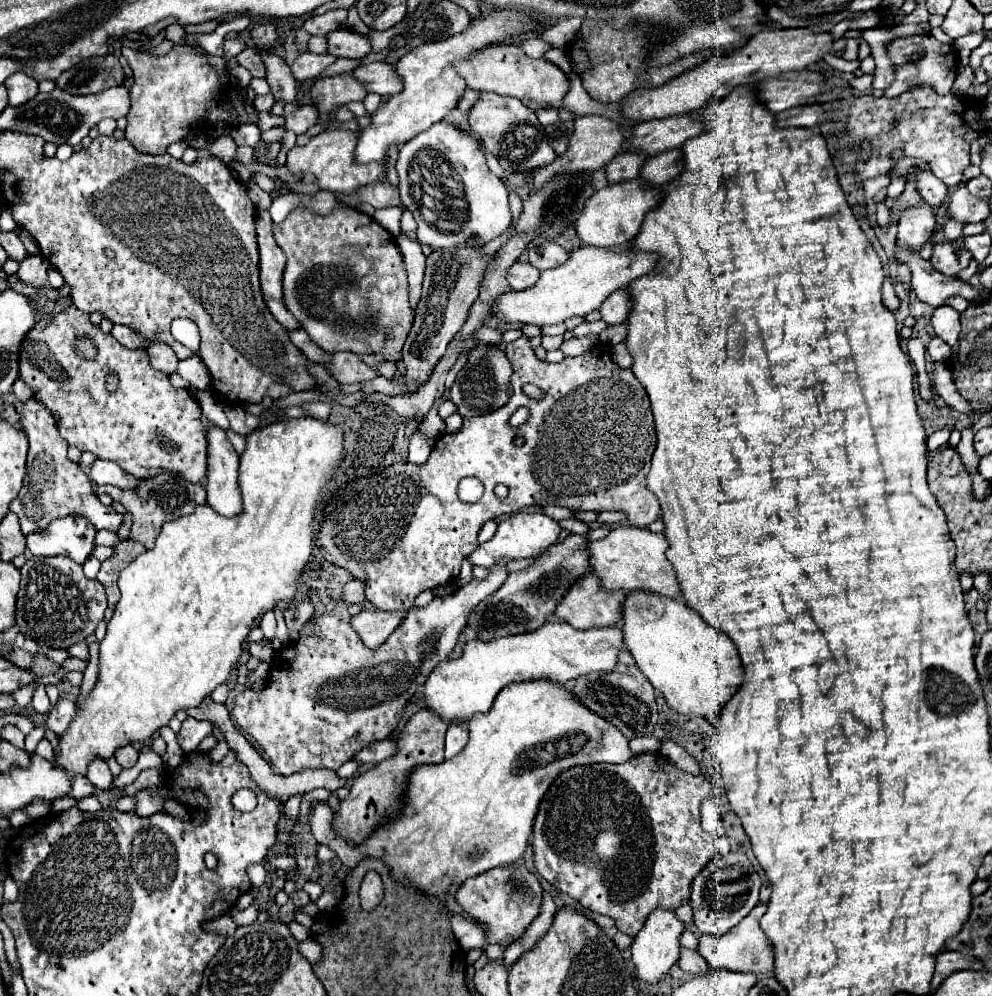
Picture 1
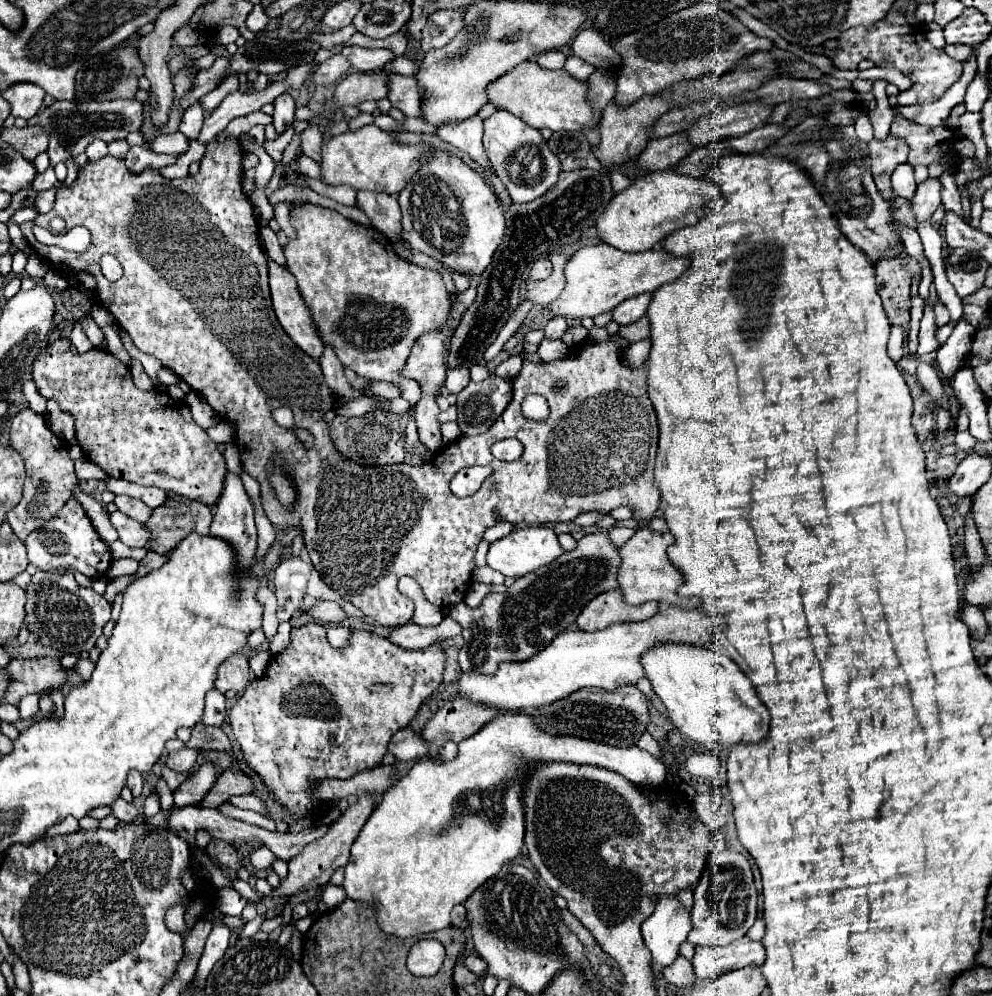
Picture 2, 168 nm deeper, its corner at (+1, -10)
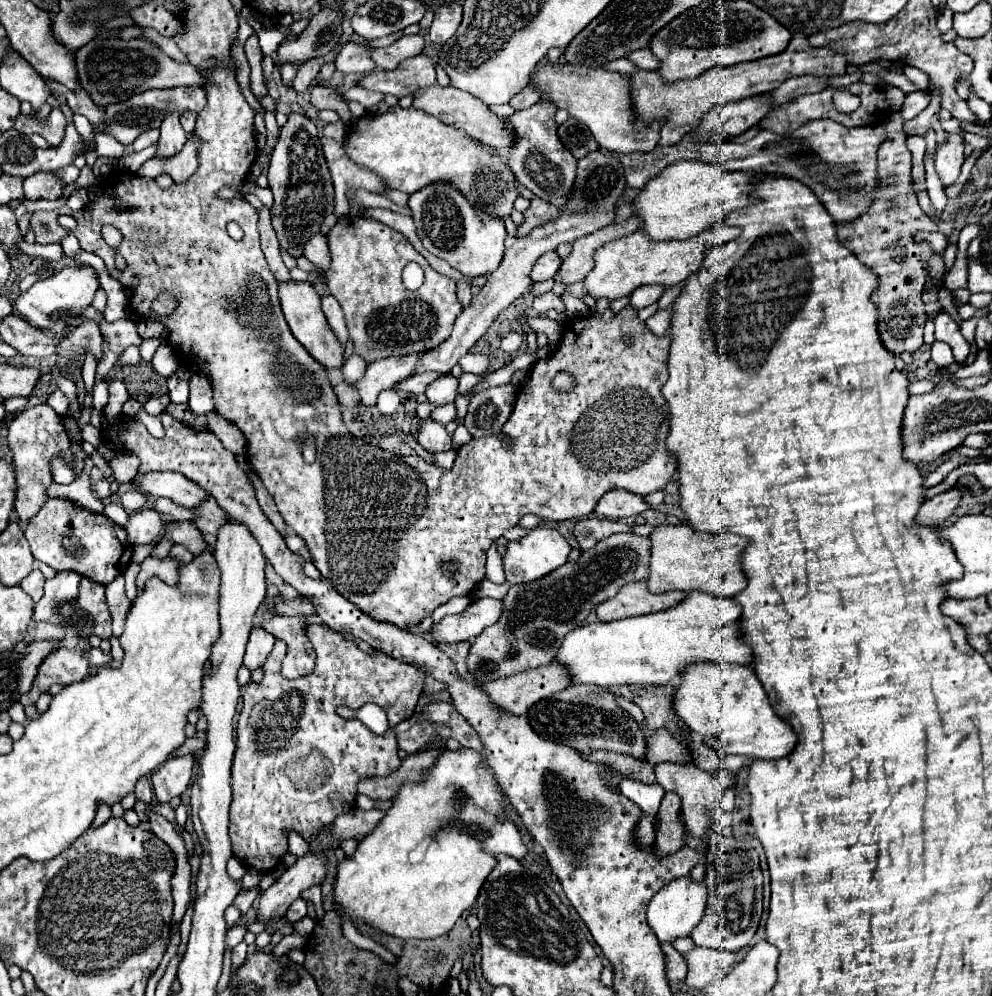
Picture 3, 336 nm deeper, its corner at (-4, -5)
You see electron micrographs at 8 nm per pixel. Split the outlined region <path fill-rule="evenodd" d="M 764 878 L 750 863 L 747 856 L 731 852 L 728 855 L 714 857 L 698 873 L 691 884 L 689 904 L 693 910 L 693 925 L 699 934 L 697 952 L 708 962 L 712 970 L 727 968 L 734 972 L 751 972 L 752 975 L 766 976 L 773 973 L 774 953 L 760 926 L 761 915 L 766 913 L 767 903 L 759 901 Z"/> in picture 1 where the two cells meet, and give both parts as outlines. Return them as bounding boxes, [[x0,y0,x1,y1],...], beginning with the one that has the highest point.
[[689,852,764,936],[697,901,774,976]]

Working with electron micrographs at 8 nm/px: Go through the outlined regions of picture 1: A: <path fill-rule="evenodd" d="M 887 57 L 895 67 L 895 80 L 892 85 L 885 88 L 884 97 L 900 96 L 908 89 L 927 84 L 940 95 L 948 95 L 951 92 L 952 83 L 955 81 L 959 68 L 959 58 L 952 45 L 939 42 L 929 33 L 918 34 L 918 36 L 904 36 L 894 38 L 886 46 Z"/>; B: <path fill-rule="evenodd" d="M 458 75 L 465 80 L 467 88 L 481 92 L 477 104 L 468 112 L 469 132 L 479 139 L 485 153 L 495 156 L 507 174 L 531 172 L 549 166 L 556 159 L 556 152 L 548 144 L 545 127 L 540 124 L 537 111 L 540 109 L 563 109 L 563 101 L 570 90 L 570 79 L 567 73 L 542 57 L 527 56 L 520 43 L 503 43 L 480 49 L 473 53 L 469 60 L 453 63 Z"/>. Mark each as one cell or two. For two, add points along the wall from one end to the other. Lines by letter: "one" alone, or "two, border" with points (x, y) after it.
A: one
B: two, border (481, 92), (494, 91), (504, 95), (512, 95), (535, 113)

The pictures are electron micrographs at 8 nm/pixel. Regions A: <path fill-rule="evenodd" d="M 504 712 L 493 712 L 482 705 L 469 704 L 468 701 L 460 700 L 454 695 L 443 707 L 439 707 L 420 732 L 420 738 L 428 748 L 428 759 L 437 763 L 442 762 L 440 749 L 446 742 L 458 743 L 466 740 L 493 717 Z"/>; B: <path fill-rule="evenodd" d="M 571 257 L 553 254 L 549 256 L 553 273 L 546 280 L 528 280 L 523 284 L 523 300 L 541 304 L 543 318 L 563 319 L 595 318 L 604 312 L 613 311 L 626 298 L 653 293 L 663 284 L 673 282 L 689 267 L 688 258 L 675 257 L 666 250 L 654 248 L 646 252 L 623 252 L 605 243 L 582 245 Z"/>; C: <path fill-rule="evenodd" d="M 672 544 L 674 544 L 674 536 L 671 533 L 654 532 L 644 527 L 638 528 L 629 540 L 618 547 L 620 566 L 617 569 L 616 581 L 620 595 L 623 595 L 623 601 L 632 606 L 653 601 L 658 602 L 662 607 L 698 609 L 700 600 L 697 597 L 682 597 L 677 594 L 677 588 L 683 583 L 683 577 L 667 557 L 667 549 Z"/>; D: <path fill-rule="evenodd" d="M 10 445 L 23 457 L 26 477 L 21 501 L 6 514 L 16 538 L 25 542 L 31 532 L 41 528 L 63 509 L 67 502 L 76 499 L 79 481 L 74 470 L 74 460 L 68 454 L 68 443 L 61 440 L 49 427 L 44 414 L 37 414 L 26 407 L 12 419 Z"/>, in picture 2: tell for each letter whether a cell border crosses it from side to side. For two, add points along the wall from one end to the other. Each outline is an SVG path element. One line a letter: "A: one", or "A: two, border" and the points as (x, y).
A: one
B: two, border (568, 257), (563, 266), (563, 287), (554, 299), (544, 305)
C: one
D: one

